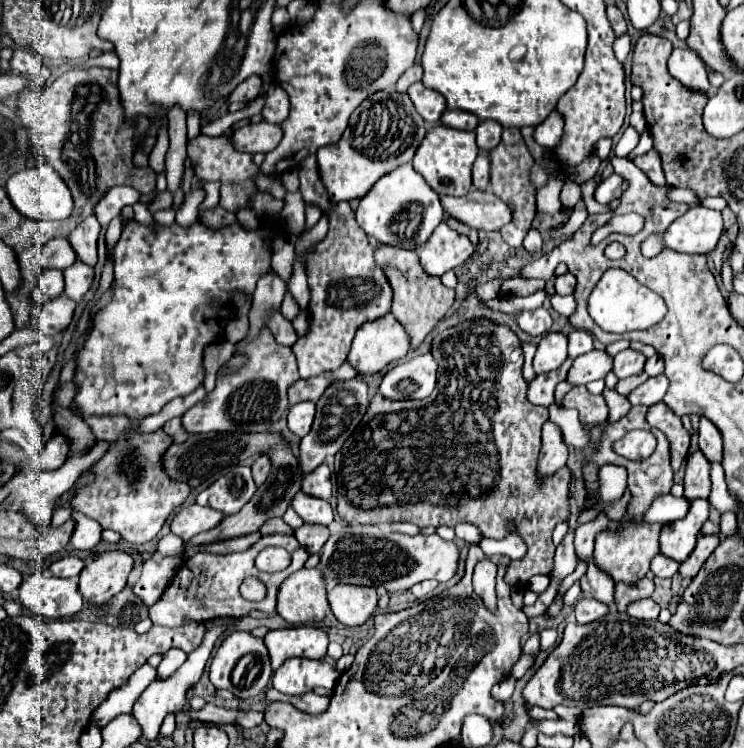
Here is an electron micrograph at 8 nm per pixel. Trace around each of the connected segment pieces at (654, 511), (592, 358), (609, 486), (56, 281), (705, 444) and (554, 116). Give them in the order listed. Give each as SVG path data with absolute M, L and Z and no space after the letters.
M672 494L658 496L646 512L650 522L676 522L688 514L690 502L686 498L674 498Z
M592 350L574 360L568 372L568 382L588 384L592 380L604 378L610 370L612 370L612 356L608 356L604 350Z
M602 466L600 468L600 488L596 494L598 502L612 502L622 498L626 490L626 470L622 466Z
M44 270L44 274L38 280L38 294L42 294L42 298L46 298L46 300L62 296L64 294L64 276L62 276L62 272Z
M700 420L698 448L710 462L722 462L722 436L710 420Z
M554 110L554 112L536 128L534 140L536 140L540 146L552 150L552 148L556 148L556 146L560 144L562 132L564 132L564 118L562 118L560 112Z

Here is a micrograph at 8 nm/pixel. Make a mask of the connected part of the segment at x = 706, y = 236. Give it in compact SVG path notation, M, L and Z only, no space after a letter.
M692 206L684 216L674 220L662 234L652 234L642 242L644 256L658 256L664 248L686 254L708 254L716 248L724 232L722 216L718 210Z

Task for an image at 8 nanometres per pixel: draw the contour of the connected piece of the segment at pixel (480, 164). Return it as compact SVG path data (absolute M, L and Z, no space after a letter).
M480 154L476 158L474 168L472 168L472 180L478 190L488 188L488 184L490 184L490 156L488 154Z

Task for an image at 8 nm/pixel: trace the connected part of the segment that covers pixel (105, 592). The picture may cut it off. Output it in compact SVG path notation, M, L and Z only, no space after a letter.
M102 552L80 572L80 594L90 604L106 604L128 582L132 556L126 552Z

